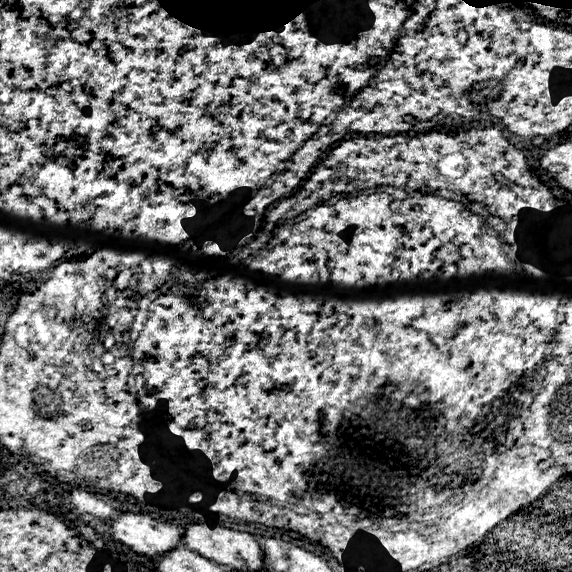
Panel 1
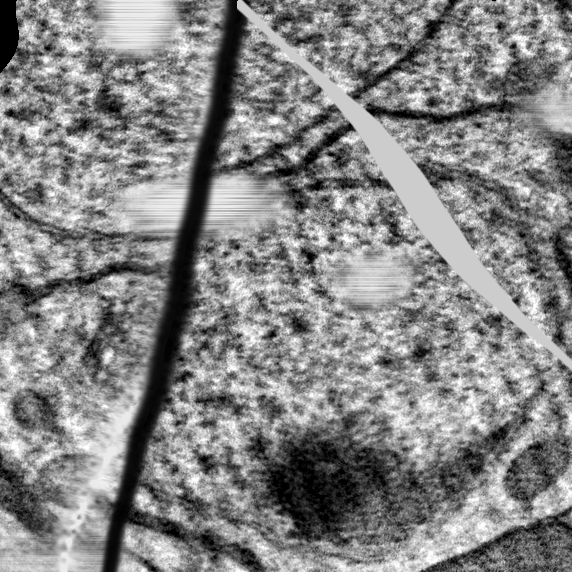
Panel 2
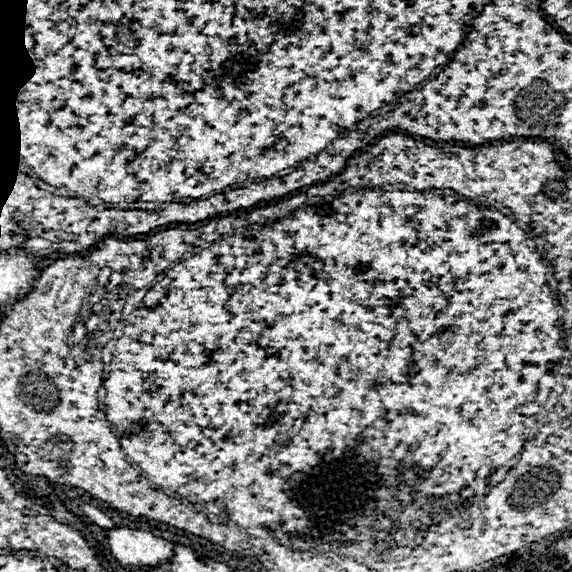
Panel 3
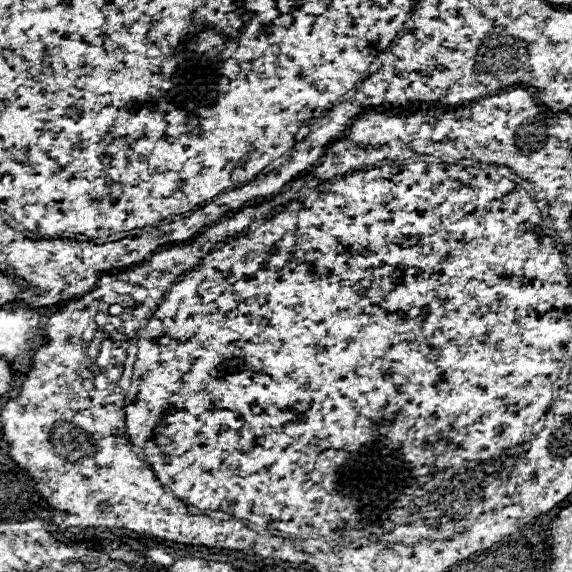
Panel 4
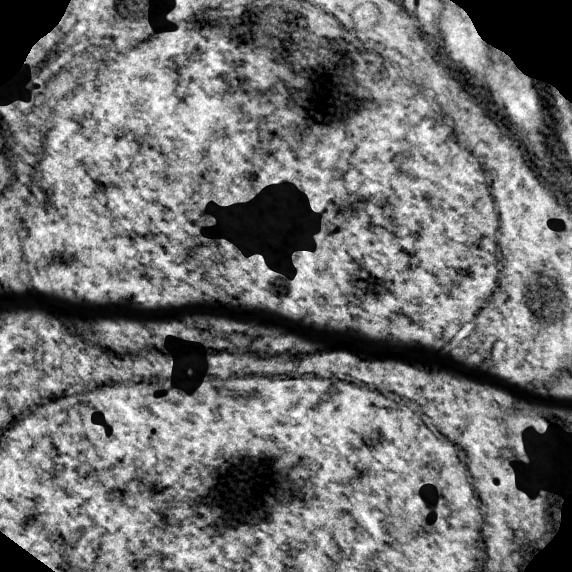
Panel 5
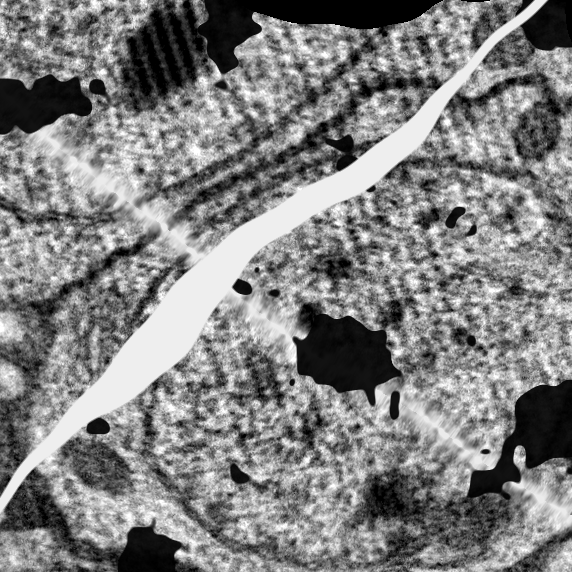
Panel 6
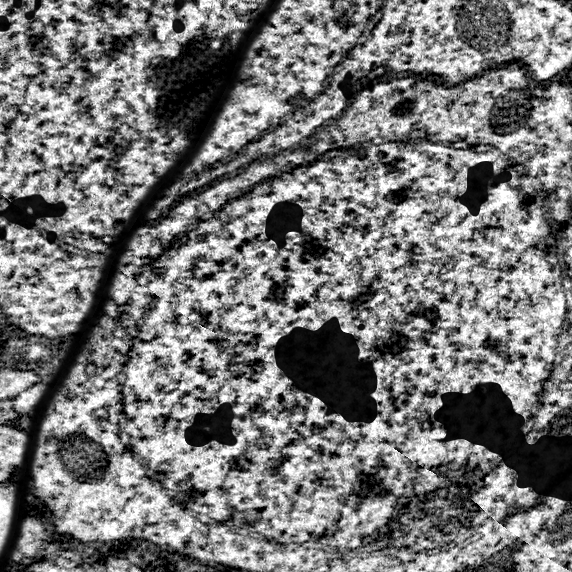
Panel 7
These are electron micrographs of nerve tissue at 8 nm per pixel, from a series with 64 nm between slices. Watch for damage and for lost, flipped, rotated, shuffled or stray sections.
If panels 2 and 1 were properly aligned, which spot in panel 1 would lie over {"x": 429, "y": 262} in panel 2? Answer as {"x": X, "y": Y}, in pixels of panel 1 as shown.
{"x": 442, "y": 266}

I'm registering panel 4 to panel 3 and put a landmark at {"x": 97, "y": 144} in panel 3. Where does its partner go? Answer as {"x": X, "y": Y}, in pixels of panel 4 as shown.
{"x": 73, "y": 183}

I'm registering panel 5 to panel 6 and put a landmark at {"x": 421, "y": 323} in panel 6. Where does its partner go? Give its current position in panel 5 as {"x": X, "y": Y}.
{"x": 193, "y": 212}

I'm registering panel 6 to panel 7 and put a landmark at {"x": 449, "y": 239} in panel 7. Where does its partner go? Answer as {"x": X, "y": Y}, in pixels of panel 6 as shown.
{"x": 481, "y": 265}

